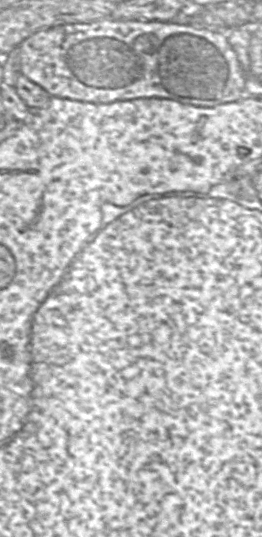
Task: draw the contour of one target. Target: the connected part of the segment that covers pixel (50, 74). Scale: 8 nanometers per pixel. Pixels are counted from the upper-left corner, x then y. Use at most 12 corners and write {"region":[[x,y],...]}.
{"region":[[115,20],[41,29],[52,97],[211,107],[246,97],[225,32]]}

